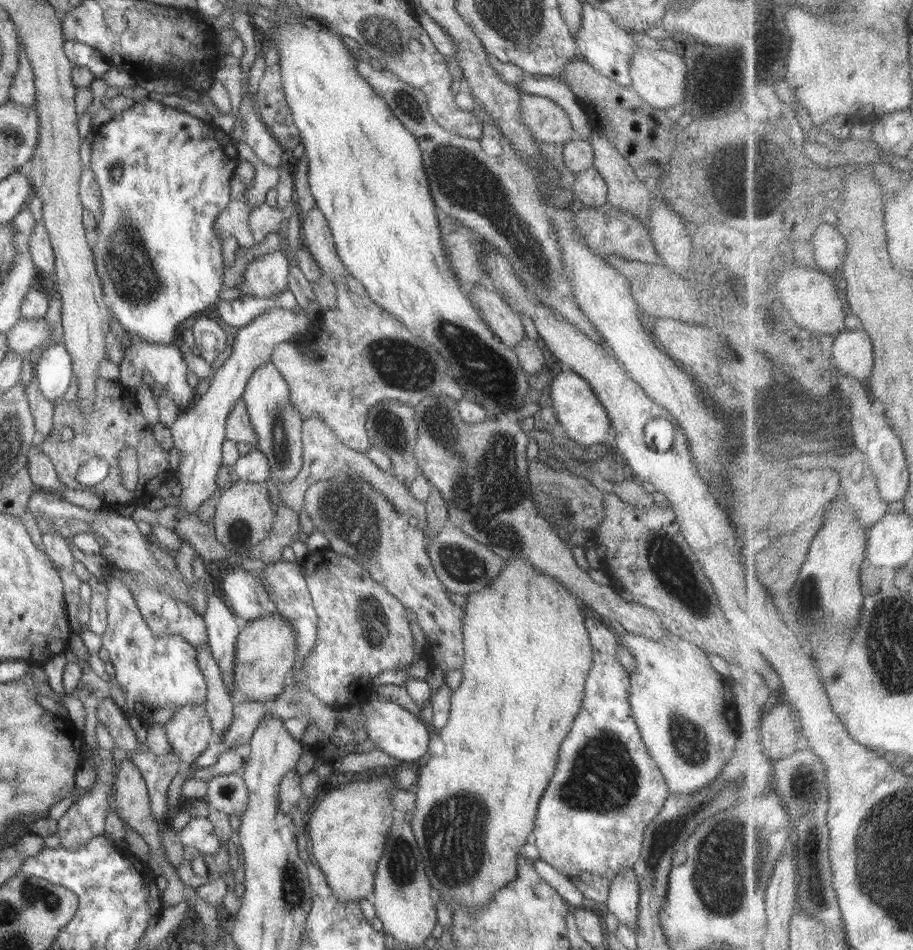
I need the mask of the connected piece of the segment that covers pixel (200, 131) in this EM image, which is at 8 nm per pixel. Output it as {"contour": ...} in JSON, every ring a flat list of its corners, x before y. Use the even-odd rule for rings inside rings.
{"contour":[[151,99,136,101,130,109,123,110,120,114,112,117,106,124,98,127,92,143,91,171,95,174,96,182,101,194,102,214,96,224,98,240,94,249,94,262,100,275,103,286,104,302,116,320,122,324,126,331,131,332,136,339,156,344,177,344,179,339,178,325,190,316,196,317,210,308,212,303,220,299,220,293,225,291,224,270,228,269,222,259,222,245,214,231,214,222,231,201,230,181,235,174,236,166,240,161,238,148,228,133,214,124,206,124,202,119,192,114,164,105]]}

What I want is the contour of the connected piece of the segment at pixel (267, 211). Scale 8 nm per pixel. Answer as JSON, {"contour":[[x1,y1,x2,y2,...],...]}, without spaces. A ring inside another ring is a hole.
{"contour":[[292,201,283,210,271,207,267,203,254,207,248,215,248,225,256,244,262,244,269,232,276,232,280,229,283,221,290,220,290,216,296,213]]}

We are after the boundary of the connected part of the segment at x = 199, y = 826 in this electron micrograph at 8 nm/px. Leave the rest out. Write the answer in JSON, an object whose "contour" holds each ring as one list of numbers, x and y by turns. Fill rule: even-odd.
{"contour":[[192,817,190,822,177,832,183,846,214,855,221,849,220,836,208,817]]}

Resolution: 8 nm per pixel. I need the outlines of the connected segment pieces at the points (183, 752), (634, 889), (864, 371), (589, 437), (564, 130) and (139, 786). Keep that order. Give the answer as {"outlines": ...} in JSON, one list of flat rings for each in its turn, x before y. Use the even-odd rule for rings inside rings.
{"outlines":[[[186,704,165,724,173,752,188,766,208,748,213,728,204,706]],[[625,868,610,880,610,890,606,900,606,908,622,925,636,931,638,921,638,899,640,891,638,877,633,868]],[[864,328,846,330,834,341,833,358,838,365,837,372,850,374,864,386,872,378,877,354,872,337]],[[558,368,560,372,554,376,550,385,552,407,561,433,572,441,590,447,593,444,605,444,612,428,606,409,598,400,590,384,570,369]],[[522,94,519,97,523,106,521,121,540,142,564,145,572,141,571,120,561,106,542,96]],[[129,760,119,763,114,781,114,811,127,826,147,843,150,852,158,858,168,858,158,834,158,823,151,811,149,790,140,769]]]}

